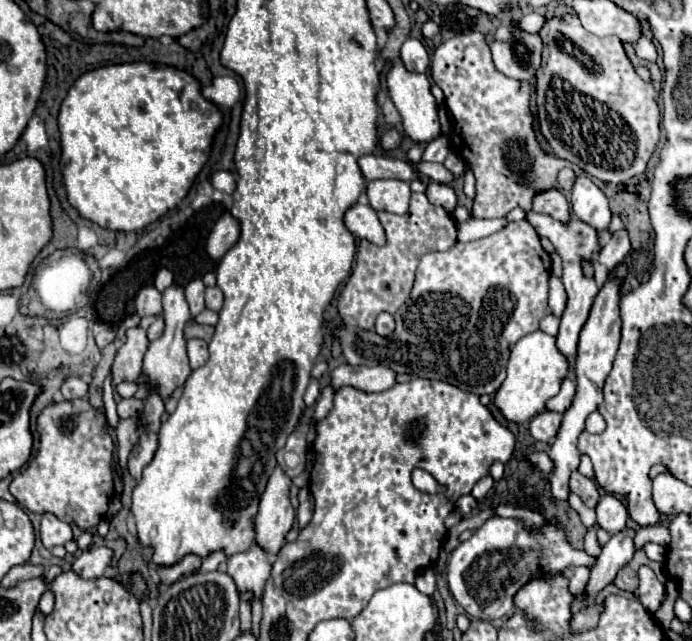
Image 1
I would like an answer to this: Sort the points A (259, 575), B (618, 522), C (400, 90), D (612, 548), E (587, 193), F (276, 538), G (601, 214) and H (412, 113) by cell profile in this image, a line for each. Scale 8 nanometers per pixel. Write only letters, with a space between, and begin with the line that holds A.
A
B
C H
D
E G
F

